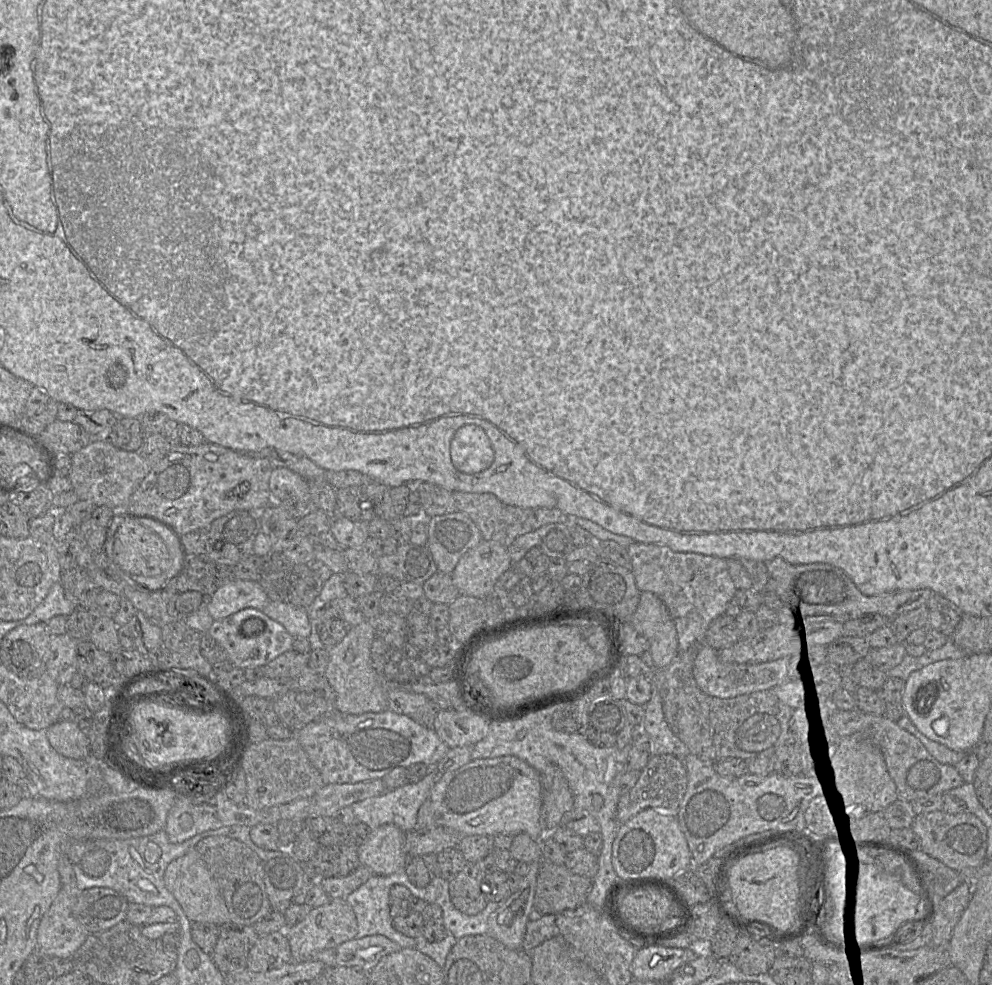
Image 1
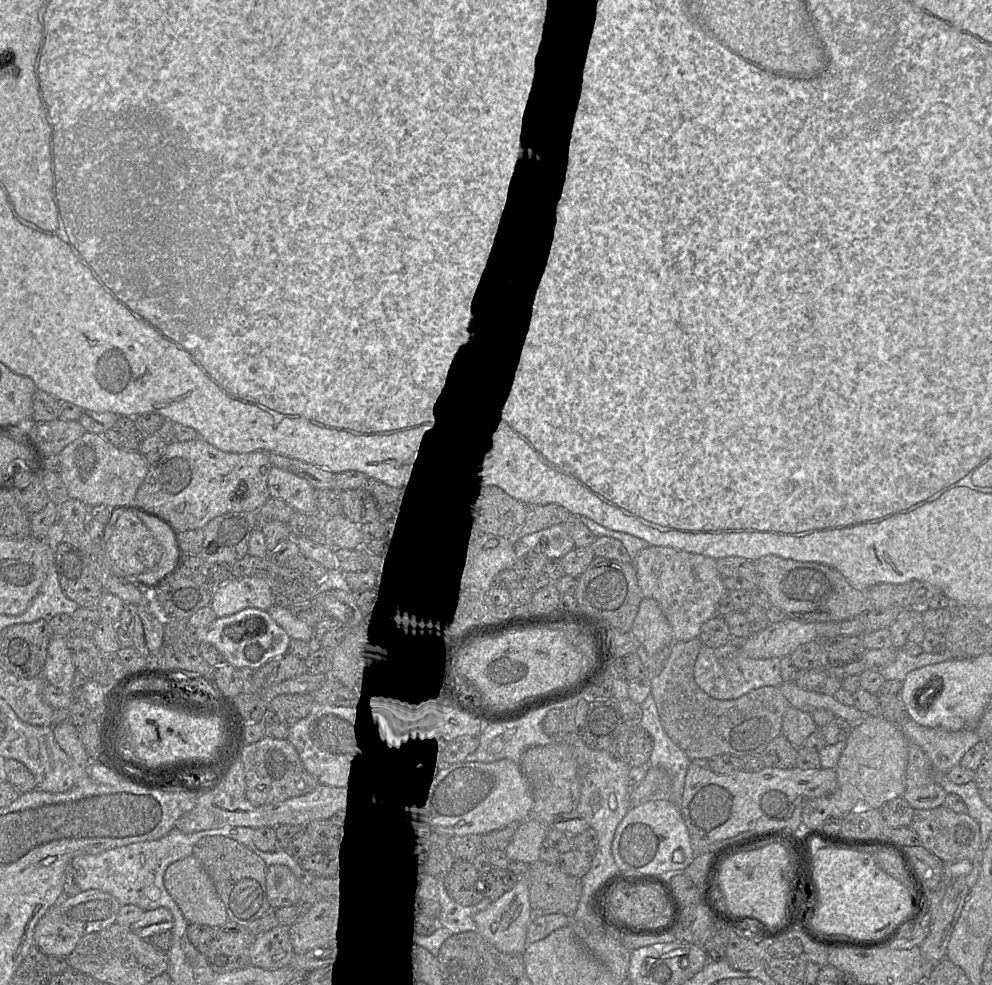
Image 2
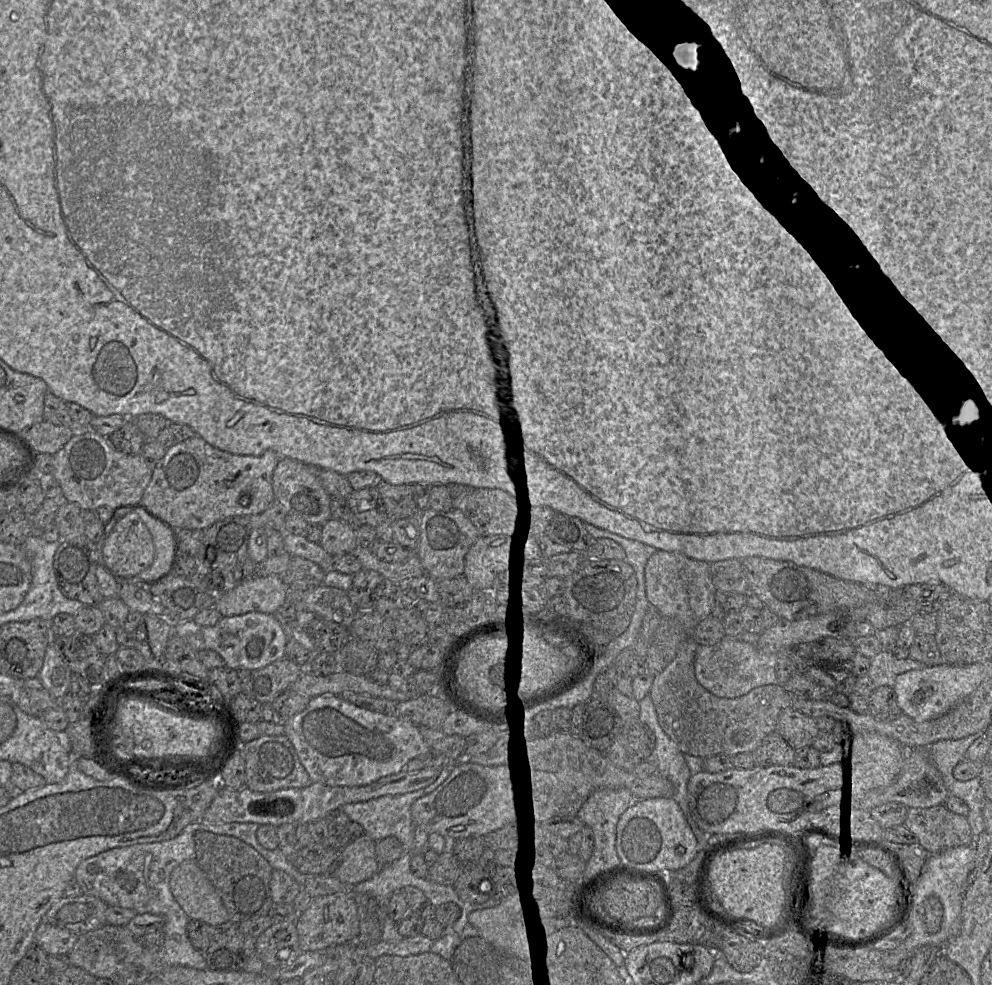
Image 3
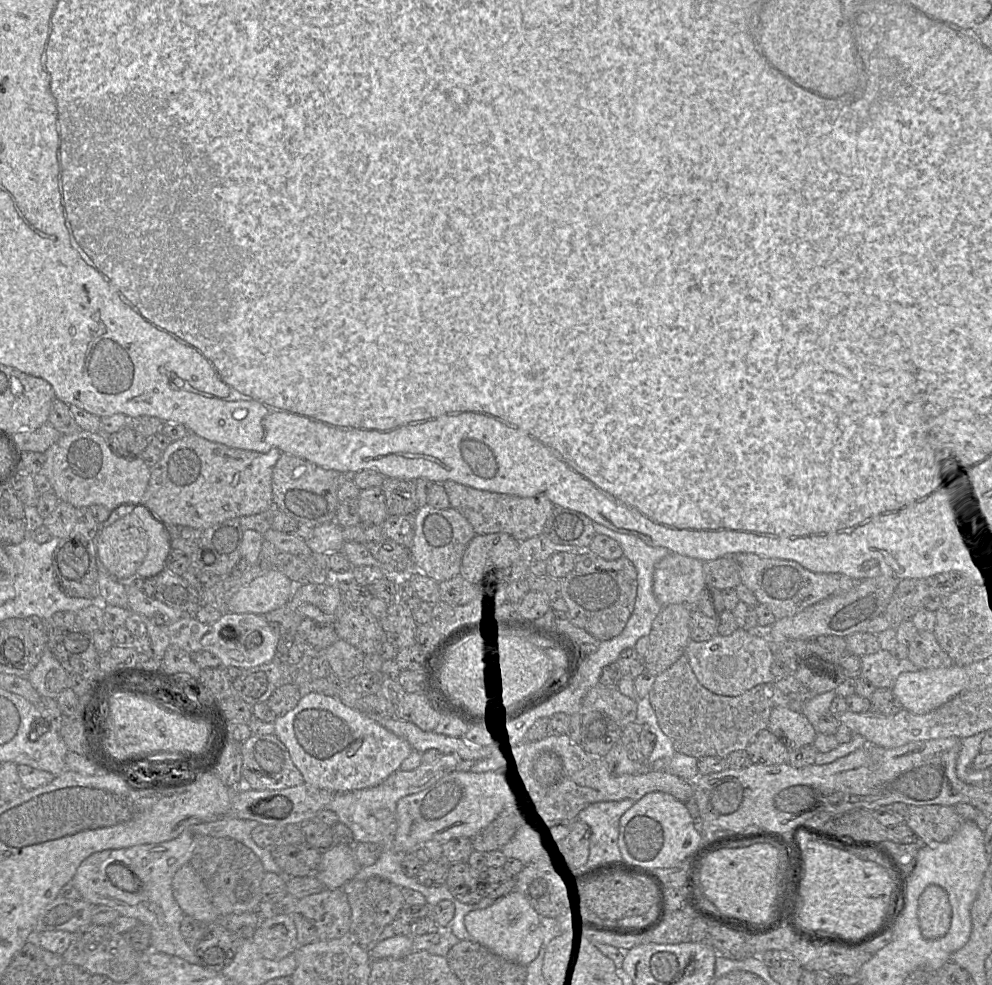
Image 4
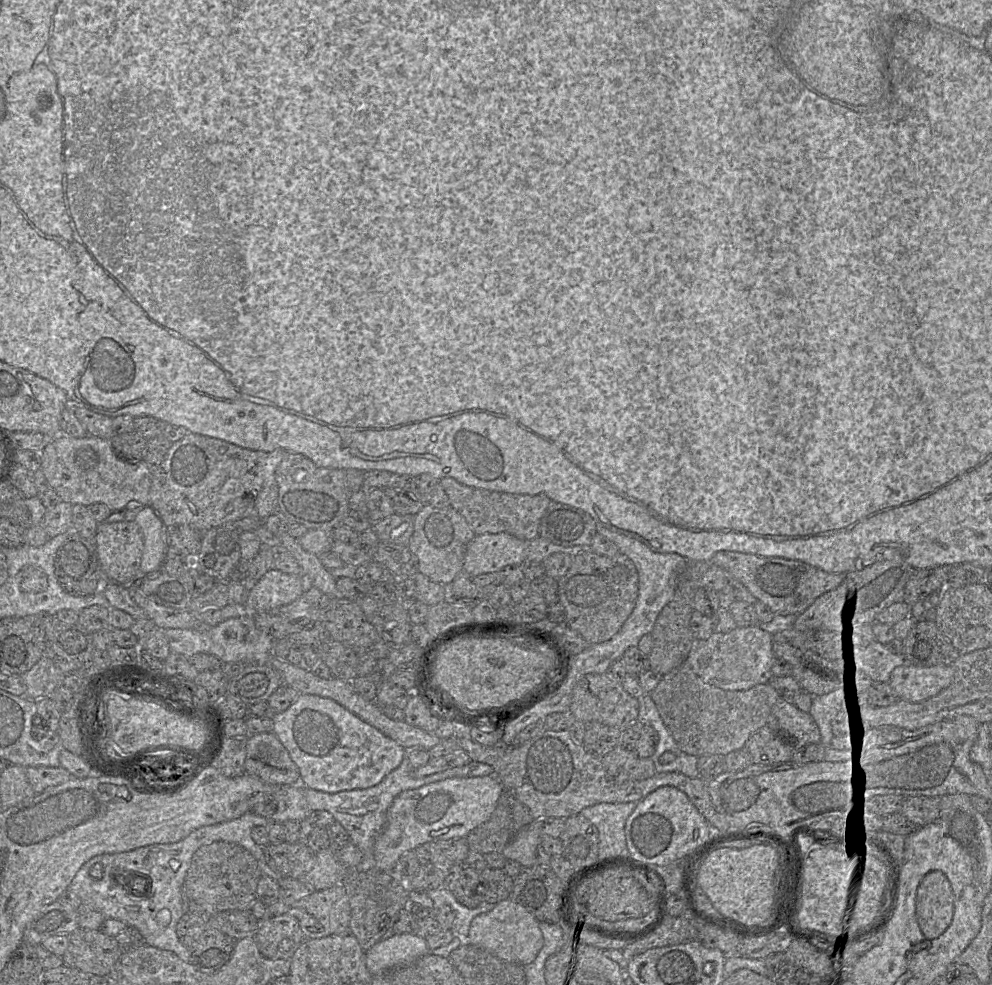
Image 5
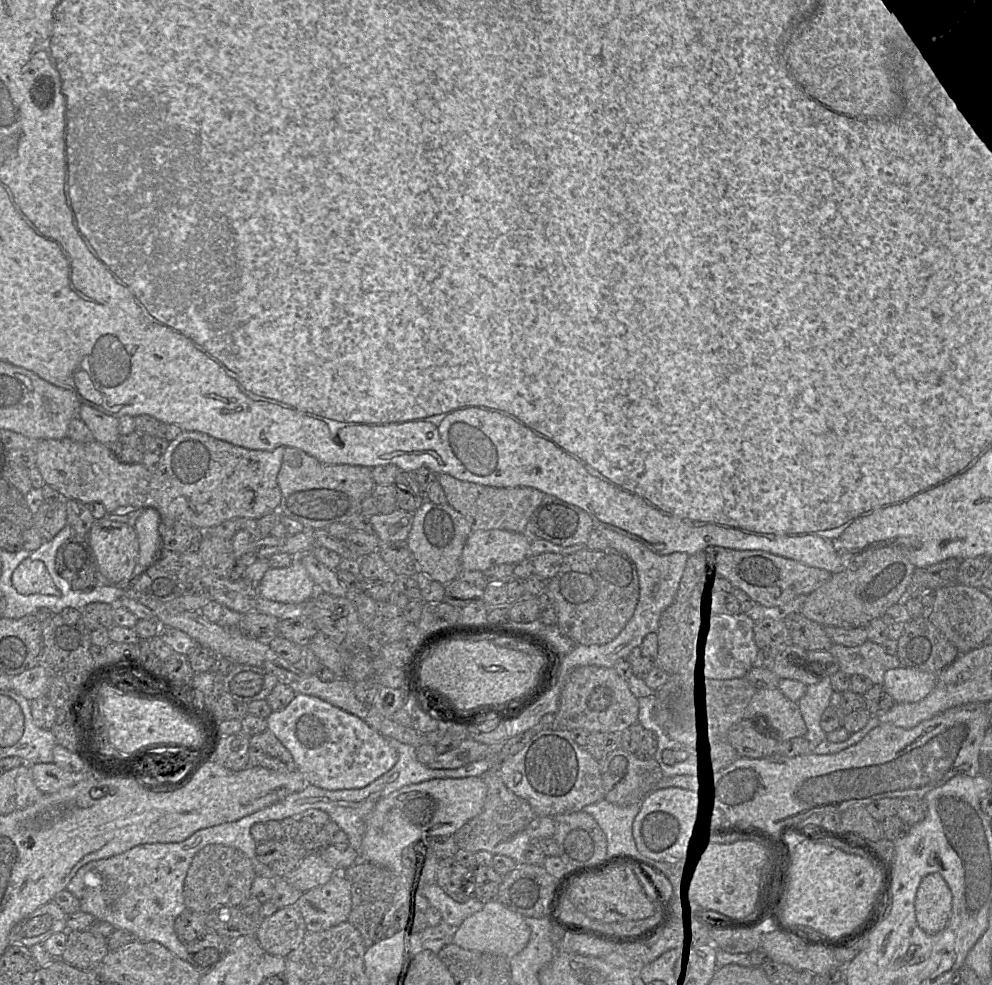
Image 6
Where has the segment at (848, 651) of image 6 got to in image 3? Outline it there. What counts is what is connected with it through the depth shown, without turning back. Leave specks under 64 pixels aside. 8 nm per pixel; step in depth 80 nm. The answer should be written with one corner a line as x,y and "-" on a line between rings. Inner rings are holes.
883,649
870,659
870,668
867,675
876,688
880,686
894,687
899,674
923,667
925,667
923,663
910,657
899,659
892,651

